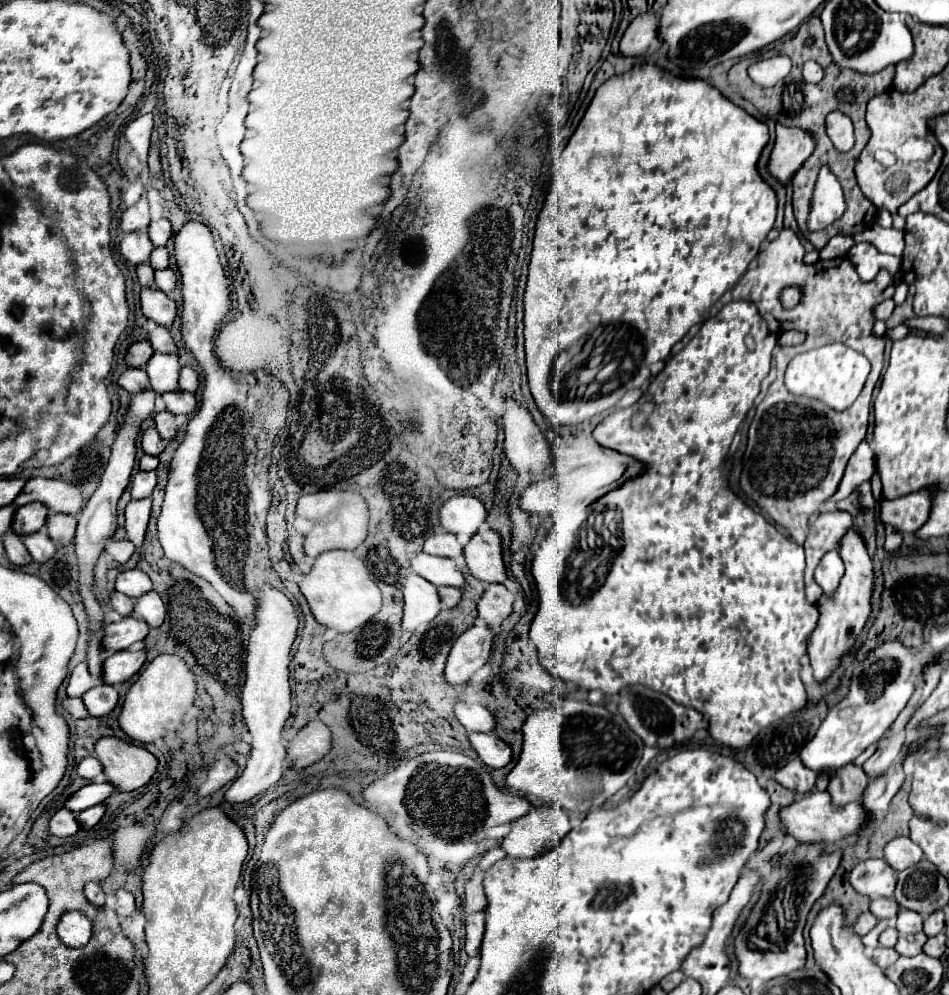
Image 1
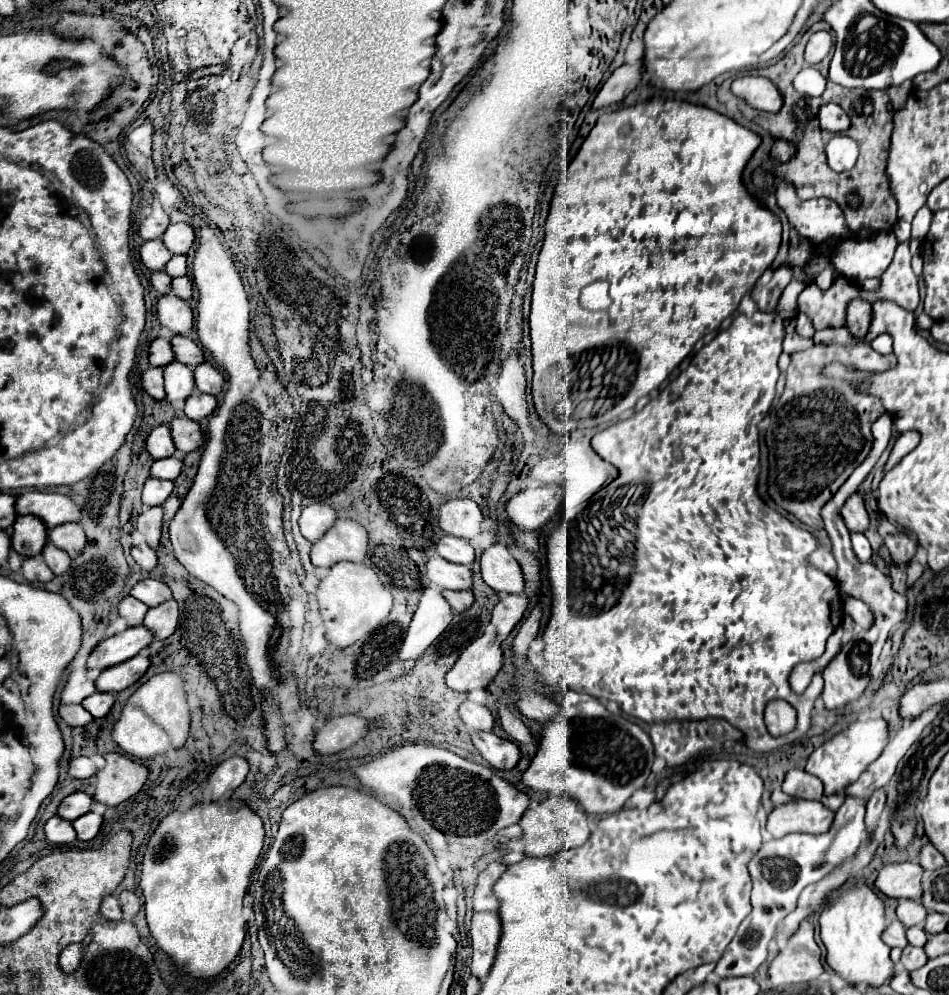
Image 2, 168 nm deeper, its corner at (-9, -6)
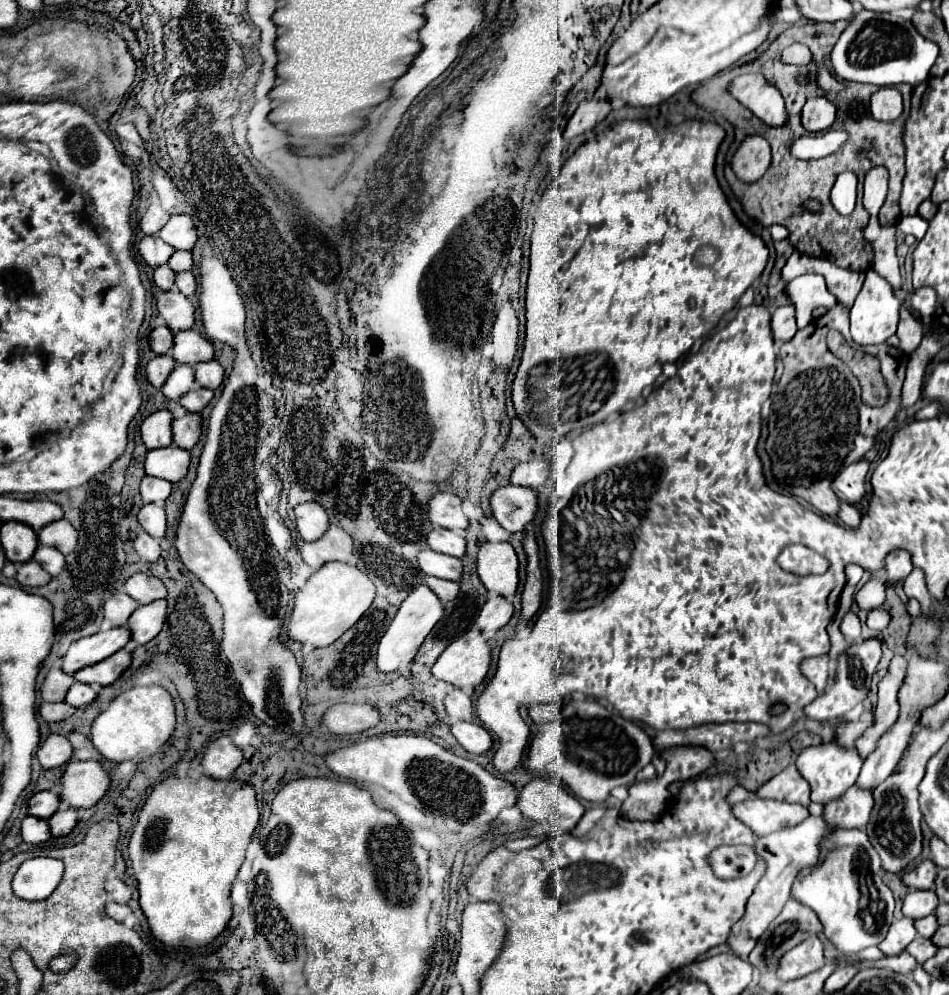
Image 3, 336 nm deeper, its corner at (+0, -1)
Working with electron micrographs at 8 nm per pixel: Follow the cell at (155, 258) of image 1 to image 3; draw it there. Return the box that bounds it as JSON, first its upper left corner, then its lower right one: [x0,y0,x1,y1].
[167,251,193,271]

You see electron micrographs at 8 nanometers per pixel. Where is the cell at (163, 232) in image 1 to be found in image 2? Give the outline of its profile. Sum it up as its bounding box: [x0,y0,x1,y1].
[162,222,194,254]

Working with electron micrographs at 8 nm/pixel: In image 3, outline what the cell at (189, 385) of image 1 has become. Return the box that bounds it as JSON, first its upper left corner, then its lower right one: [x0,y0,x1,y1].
[193,361,223,389]

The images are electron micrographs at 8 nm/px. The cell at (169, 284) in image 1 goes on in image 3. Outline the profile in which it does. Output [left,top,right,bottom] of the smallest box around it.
[175,271,195,295]

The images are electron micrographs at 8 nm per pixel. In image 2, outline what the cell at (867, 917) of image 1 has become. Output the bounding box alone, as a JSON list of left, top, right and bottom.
[884,920,908,948]

